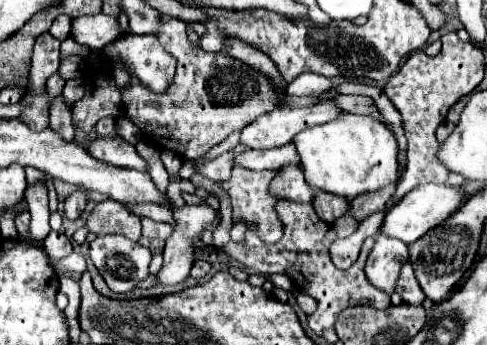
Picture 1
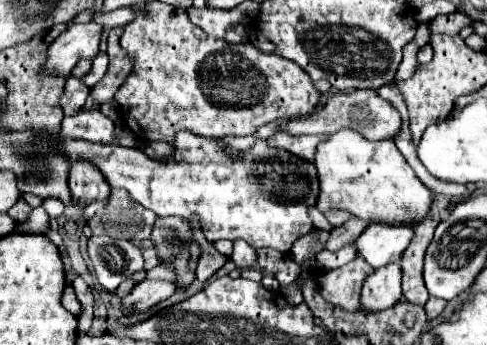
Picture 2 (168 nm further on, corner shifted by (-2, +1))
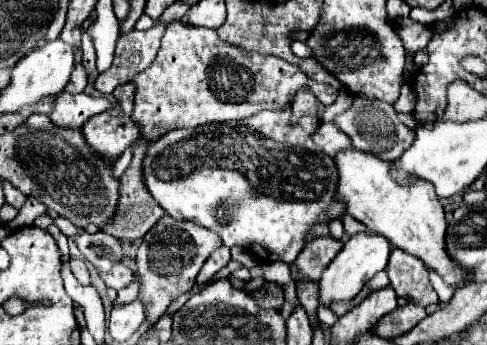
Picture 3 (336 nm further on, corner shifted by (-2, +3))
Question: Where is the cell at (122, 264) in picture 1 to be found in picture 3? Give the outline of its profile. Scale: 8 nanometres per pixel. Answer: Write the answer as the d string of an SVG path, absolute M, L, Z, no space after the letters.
M57 217L53 221L61 231L65 231L69 237L75 239L81 255L95 265L97 271L103 271L103 273L109 273L111 271L111 265L117 265L123 261L123 249L121 249L121 243L113 237L113 235L107 235L103 231L97 231L97 233L87 233L85 229L81 227L75 227L69 219L65 217Z

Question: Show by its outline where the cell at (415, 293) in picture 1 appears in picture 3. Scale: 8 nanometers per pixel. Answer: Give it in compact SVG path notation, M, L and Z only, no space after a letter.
M395 247L391 251L389 265L385 271L399 297L405 297L407 301L421 307L427 307L439 301L435 289L429 283L427 267L419 257Z

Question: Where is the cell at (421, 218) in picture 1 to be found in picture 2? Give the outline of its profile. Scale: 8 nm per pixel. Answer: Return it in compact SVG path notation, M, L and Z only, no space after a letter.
M371 223L357 237L355 249L357 255L363 257L373 269L379 269L399 261L401 253L411 241L411 235L411 227L387 227L381 223Z

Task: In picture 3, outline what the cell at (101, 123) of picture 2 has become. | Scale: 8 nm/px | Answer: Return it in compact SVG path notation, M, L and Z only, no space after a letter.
M61 93L49 117L53 125L65 127L65 129L81 129L91 117L107 111L109 107L111 103L105 97L91 97L85 93L79 93L79 95Z

